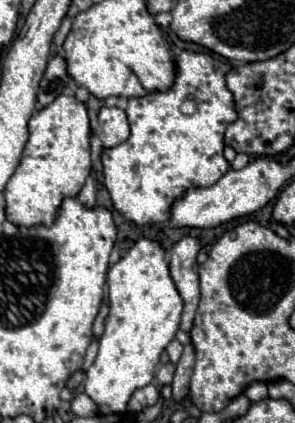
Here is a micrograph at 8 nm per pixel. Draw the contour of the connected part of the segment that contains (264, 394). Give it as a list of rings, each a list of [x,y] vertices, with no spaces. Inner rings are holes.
[[[252,383],[252,385],[246,387],[244,395],[246,395],[252,403],[258,403],[258,401],[262,401],[262,399],[268,399],[268,389],[266,389],[264,383]]]

